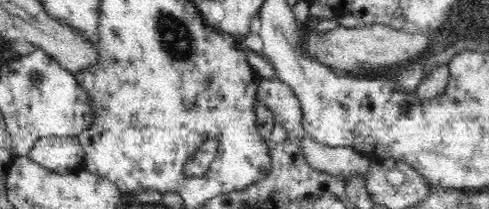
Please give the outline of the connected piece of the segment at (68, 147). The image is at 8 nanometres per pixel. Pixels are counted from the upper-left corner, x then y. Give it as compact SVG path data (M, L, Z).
M78 137L38 138L27 157L56 174L75 173L85 162L85 152Z

